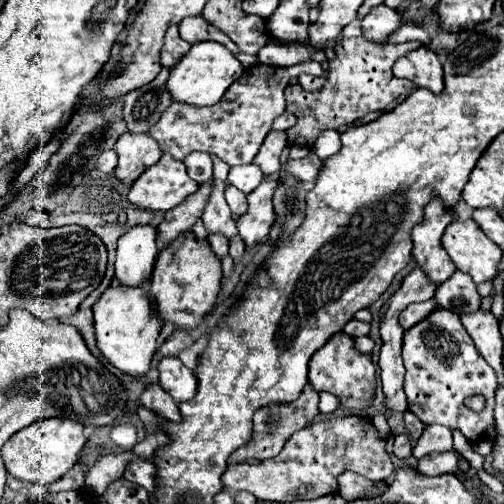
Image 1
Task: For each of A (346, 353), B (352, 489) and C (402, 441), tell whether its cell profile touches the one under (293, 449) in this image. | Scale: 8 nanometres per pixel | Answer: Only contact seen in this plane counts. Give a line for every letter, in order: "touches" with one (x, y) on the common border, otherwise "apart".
A: touches (354, 415)
B: touches (354, 472)
C: touches (392, 455)

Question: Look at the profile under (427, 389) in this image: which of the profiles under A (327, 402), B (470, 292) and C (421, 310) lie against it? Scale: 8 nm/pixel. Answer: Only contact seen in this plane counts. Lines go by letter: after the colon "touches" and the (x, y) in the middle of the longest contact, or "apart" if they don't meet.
A: apart
B: touches (449, 311)
C: touches (424, 319)

